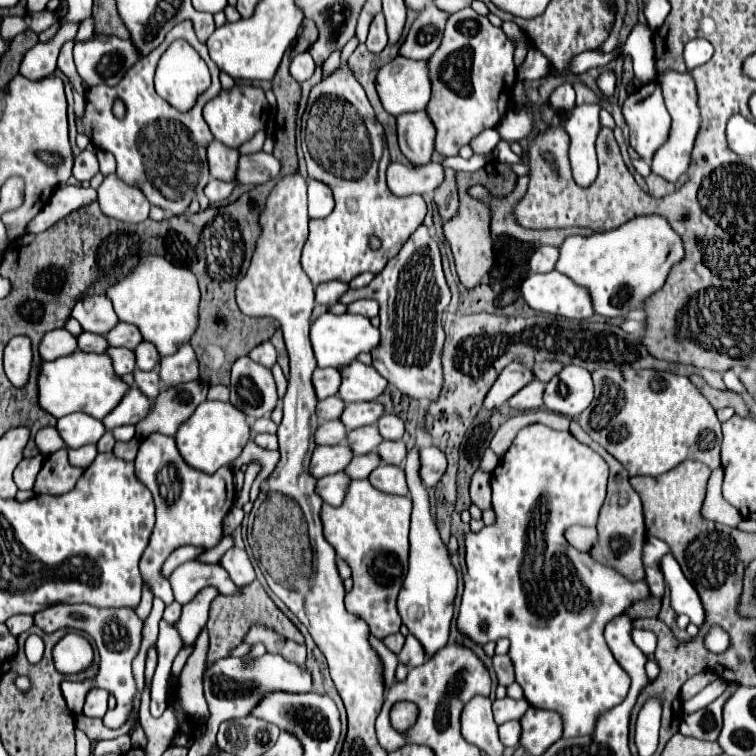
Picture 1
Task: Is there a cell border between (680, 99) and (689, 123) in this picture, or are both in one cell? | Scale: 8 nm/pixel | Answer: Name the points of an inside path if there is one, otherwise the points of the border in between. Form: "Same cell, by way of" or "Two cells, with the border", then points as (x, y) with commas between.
Same cell, by way of (683, 111)

